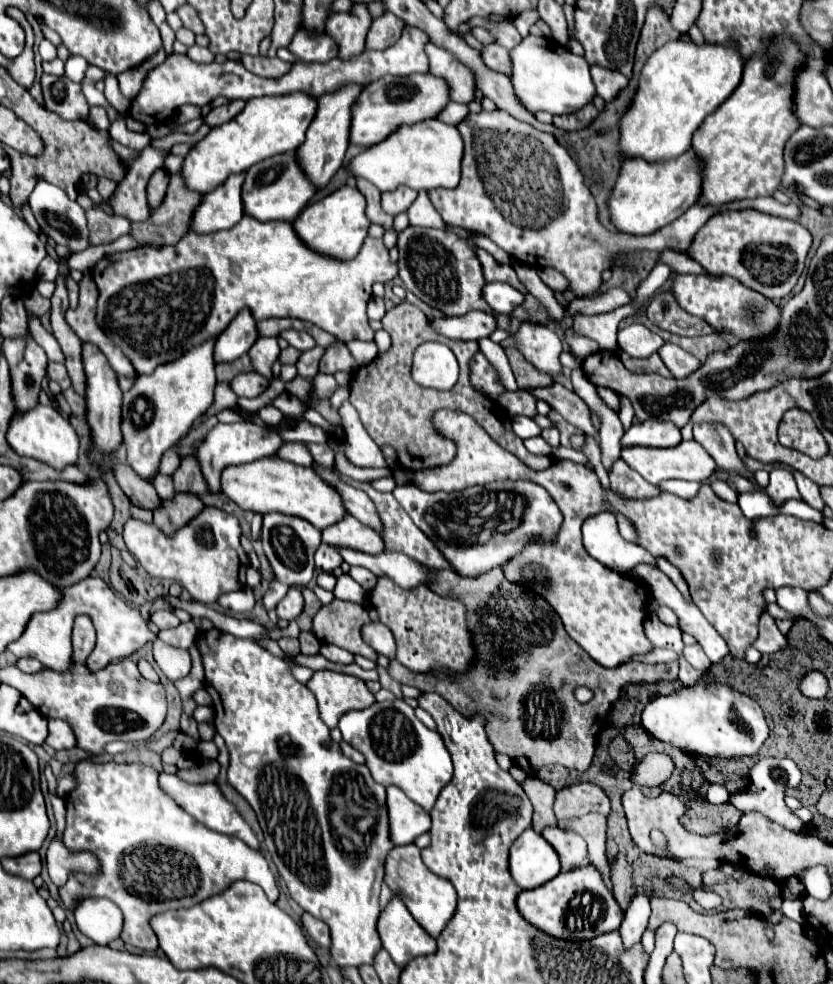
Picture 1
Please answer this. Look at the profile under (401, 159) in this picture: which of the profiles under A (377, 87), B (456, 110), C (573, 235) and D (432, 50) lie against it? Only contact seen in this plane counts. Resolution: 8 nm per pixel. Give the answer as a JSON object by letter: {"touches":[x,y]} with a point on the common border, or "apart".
{"A":{"touches":[398,129]},"B":{"touches":[447,122]},"C":{"touches":[460,165]},"D":"apart"}

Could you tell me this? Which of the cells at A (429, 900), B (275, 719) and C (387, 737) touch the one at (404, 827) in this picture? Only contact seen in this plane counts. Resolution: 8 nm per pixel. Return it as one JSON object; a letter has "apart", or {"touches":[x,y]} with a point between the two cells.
{"A":{"touches":[404,844]},"B":{"touches":[388,817]},"C":{"touches":[407,796]}}

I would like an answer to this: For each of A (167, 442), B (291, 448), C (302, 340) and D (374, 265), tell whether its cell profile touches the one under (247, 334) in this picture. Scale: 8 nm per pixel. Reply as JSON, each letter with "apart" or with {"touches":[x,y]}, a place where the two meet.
{"A":{"touches":[214,349]},"B":"apart","C":"apart","D":{"touches":[235,317]}}

